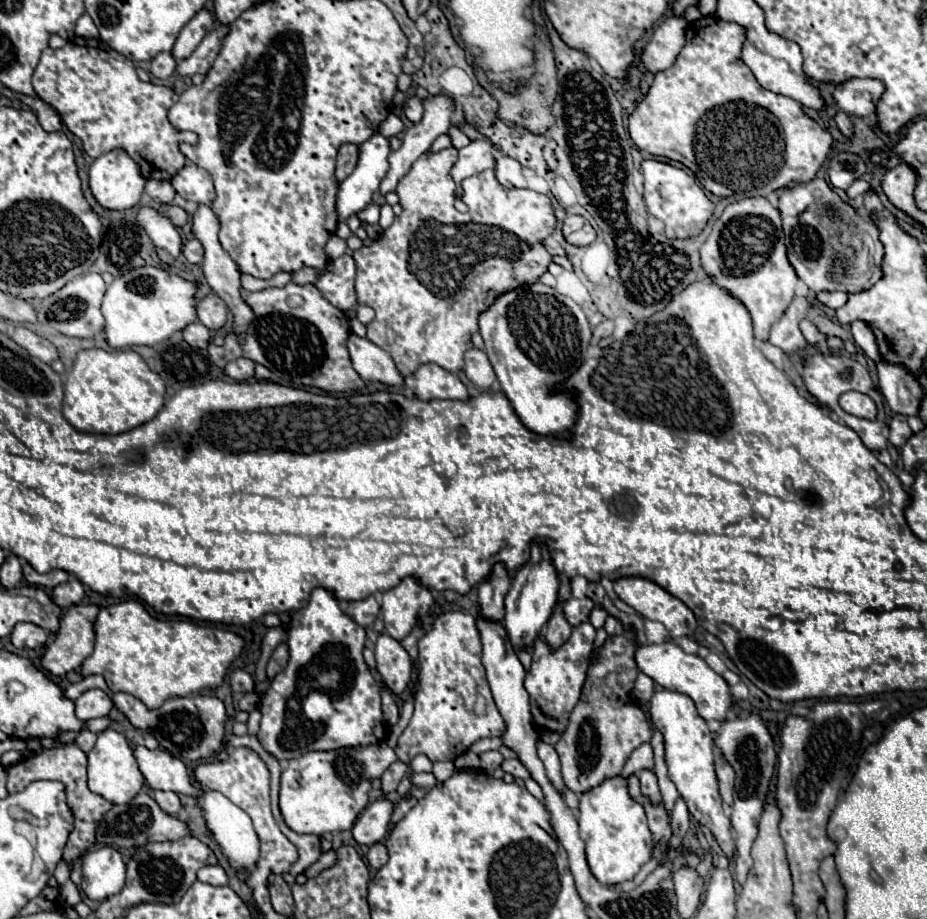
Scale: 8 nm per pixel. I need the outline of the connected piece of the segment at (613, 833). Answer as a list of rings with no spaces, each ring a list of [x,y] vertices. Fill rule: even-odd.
[[[622,776],[606,778],[600,786],[594,786],[580,794],[580,838],[586,844],[586,858],[592,874],[602,884],[620,884],[632,880],[640,866],[650,860],[652,834],[648,830],[646,814],[640,802],[628,794],[628,780]],[[602,836],[608,836],[606,840]]]

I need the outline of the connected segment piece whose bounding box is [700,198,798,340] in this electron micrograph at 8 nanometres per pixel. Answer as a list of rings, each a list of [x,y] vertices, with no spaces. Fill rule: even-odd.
[[[746,198],[726,206],[722,216],[700,248],[704,272],[712,274],[722,288],[728,288],[748,308],[754,324],[754,336],[768,338],[770,326],[780,320],[784,308],[794,298],[798,276],[786,256],[782,218],[766,198]]]

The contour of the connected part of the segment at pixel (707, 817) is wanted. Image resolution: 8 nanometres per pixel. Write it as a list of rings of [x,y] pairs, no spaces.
[[[658,690],[650,700],[650,716],[652,716],[652,724],[664,734],[666,764],[668,764],[670,780],[676,784],[680,796],[688,804],[690,814],[702,826],[710,828],[718,844],[734,844],[732,824],[724,812],[724,802],[720,798],[718,780],[714,772],[714,754],[712,754],[714,738],[712,738],[712,732],[708,730],[706,720],[698,716],[692,698],[680,692]]]

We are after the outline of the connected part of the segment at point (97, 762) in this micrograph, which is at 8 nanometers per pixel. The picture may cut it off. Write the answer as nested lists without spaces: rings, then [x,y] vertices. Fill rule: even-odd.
[[[110,728],[100,732],[94,748],[88,752],[88,788],[112,804],[128,804],[140,792],[142,784],[144,776],[140,768],[136,768],[136,758],[132,756],[132,746],[126,736]]]

